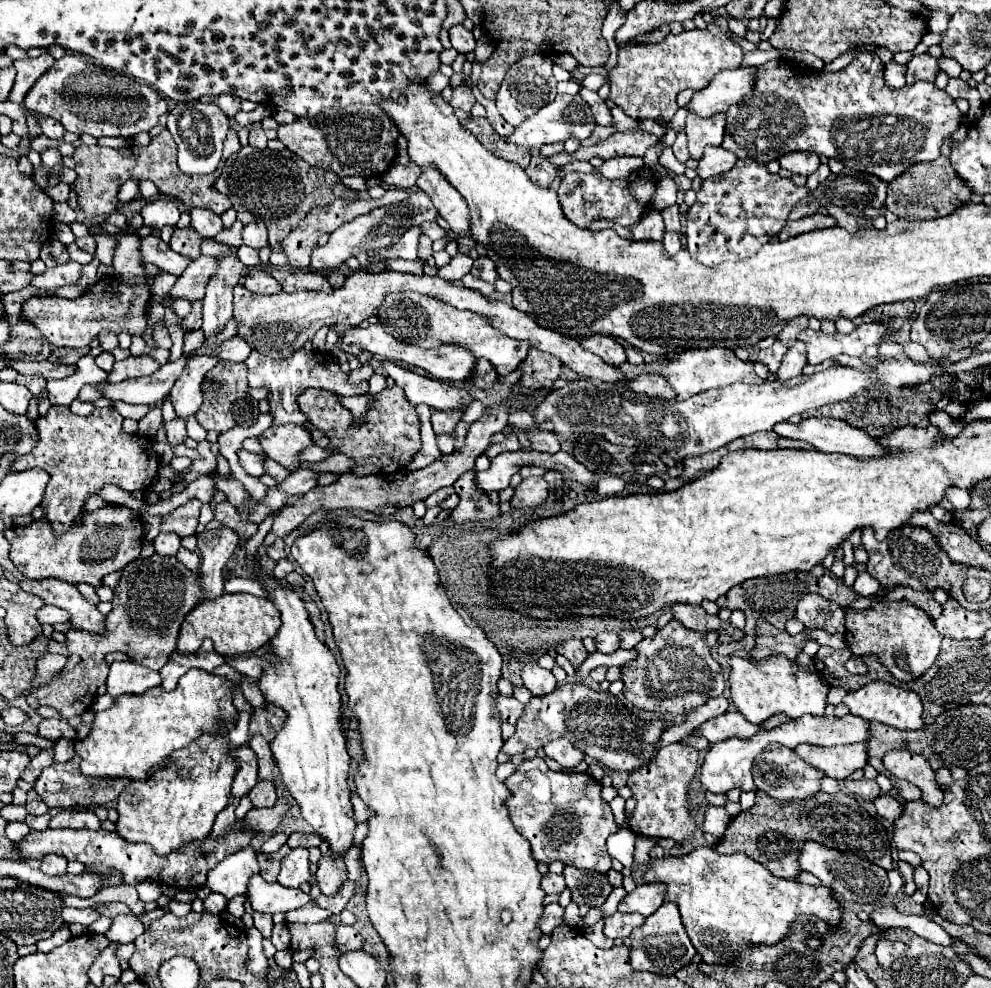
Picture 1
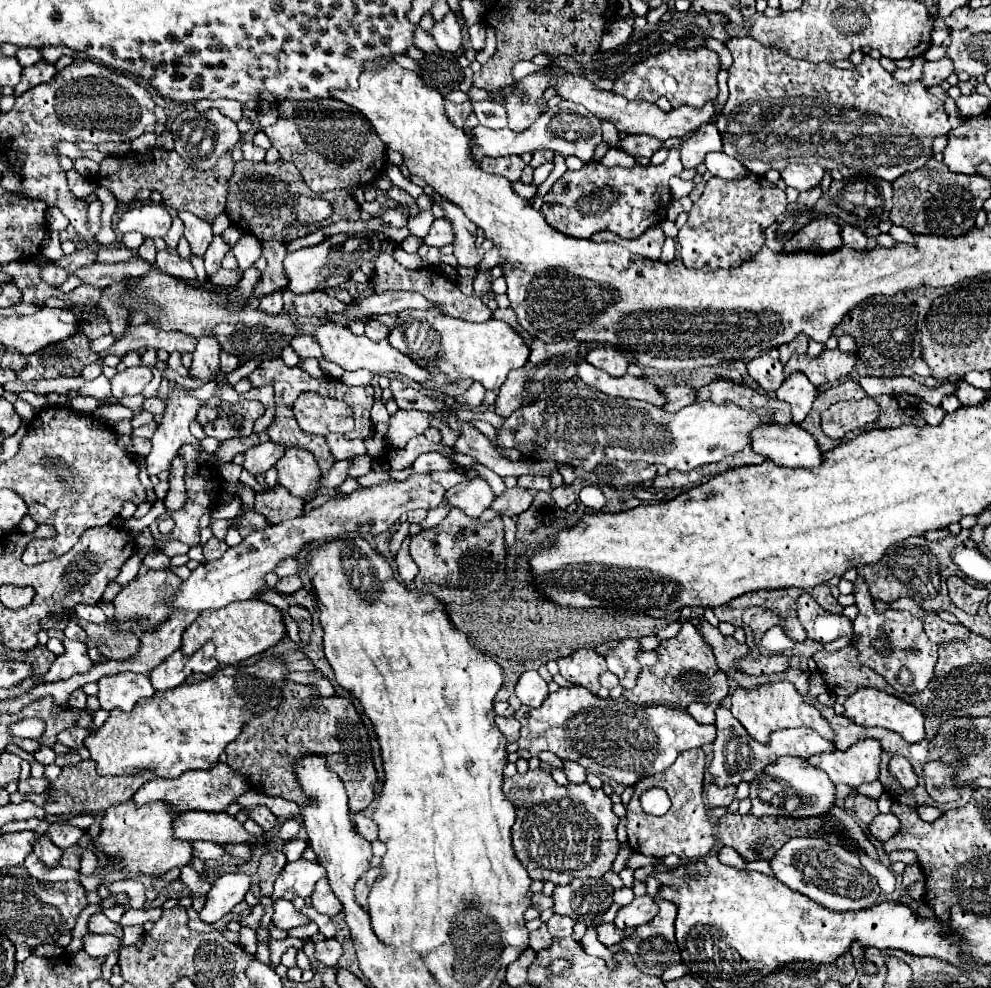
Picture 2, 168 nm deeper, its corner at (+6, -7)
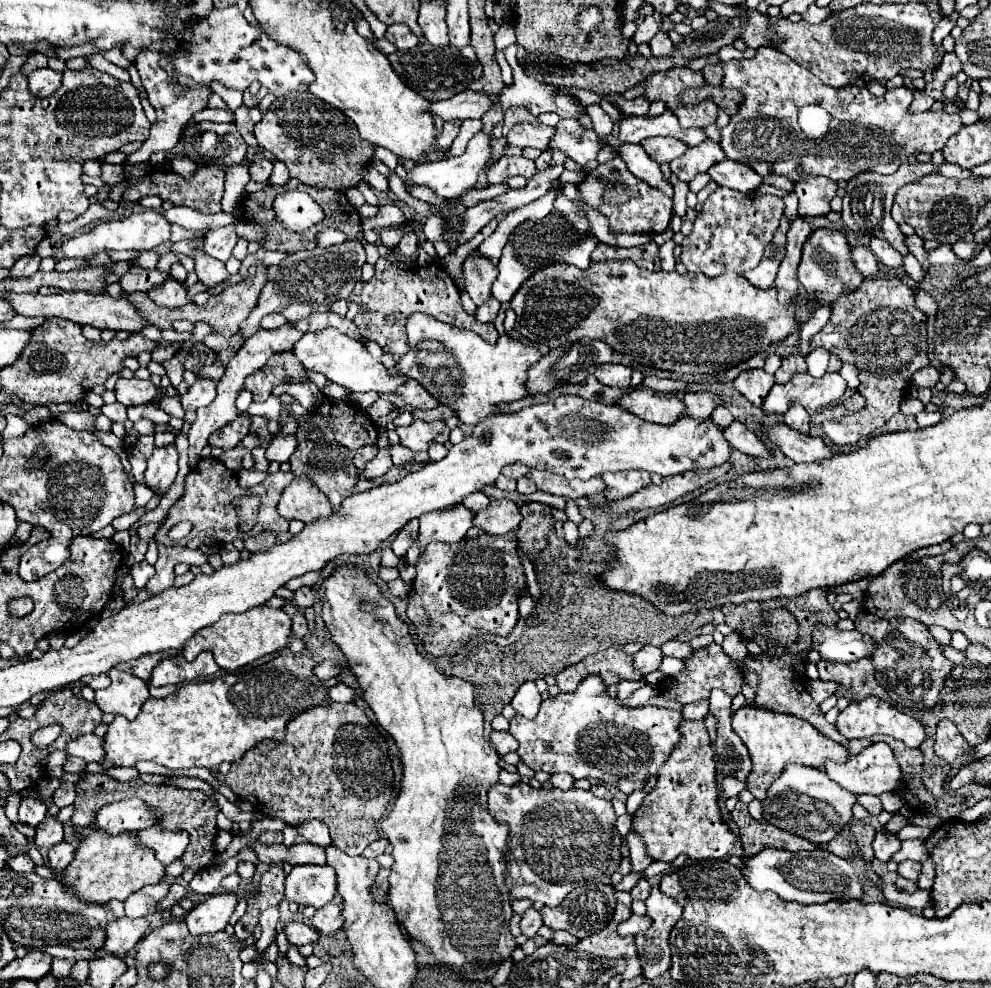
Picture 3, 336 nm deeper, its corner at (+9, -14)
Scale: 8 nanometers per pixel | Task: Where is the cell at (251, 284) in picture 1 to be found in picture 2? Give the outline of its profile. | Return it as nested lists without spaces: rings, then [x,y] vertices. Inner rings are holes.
[[[272,292],[260,298],[260,308],[264,312],[282,312],[282,292]]]

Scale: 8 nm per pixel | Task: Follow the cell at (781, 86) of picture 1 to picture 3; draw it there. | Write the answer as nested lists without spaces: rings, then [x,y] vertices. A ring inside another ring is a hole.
[[[761,47],[757,49],[757,55],[753,59],[731,59],[727,63],[721,63],[723,67],[723,87],[739,89],[743,91],[743,107],[731,117],[729,125],[721,129],[721,147],[727,155],[727,159],[747,163],[753,167],[759,175],[783,175],[791,181],[801,181],[803,177],[829,177],[833,181],[839,179],[851,179],[851,175],[859,175],[859,171],[875,171],[881,175],[891,175],[897,171],[897,167],[907,161],[903,155],[915,155],[919,151],[933,153],[937,149],[943,149],[947,139],[955,135],[961,129],[961,117],[949,115],[947,111],[925,111],[925,113],[909,113],[907,107],[911,105],[913,93],[905,87],[891,89],[885,93],[885,97],[871,95],[865,87],[851,85],[855,91],[847,85],[843,89],[827,87],[825,83],[819,83],[811,71],[805,67],[799,67],[791,57],[785,53],[773,49],[773,47]],[[803,105],[821,105],[831,111],[831,131],[821,139],[809,139],[801,131],[797,123],[797,113]]]

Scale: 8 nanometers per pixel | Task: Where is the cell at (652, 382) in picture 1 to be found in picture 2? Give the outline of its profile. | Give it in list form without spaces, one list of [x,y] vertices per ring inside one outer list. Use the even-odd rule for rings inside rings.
[[[666,386],[660,392],[666,398],[664,410],[668,410],[668,412],[678,412],[680,408],[684,408],[696,400],[694,388],[690,388],[690,386]]]

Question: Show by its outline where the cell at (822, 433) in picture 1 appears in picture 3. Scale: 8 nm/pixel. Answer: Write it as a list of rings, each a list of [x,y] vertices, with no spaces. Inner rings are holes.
[[[733,421],[729,427],[725,427],[723,437],[739,451],[757,457],[757,459],[771,459],[773,455],[769,453],[769,449],[763,445],[763,441],[745,427],[745,423],[741,421]]]

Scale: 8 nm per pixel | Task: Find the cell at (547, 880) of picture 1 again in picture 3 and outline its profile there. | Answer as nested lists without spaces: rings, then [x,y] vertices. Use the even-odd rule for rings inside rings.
[[[531,907],[531,909],[527,909],[527,911],[525,911],[525,915],[523,915],[523,919],[521,919],[521,933],[523,933],[525,937],[533,939],[533,937],[537,935],[537,931],[539,931],[539,927],[541,927],[541,925],[543,925],[541,913],[539,913],[539,911],[535,911],[535,909]]]

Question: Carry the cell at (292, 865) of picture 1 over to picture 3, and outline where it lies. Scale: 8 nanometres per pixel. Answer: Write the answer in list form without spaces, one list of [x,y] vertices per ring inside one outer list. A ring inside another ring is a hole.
[[[297,865],[285,881],[285,901],[321,909],[337,895],[337,875],[329,865]]]

